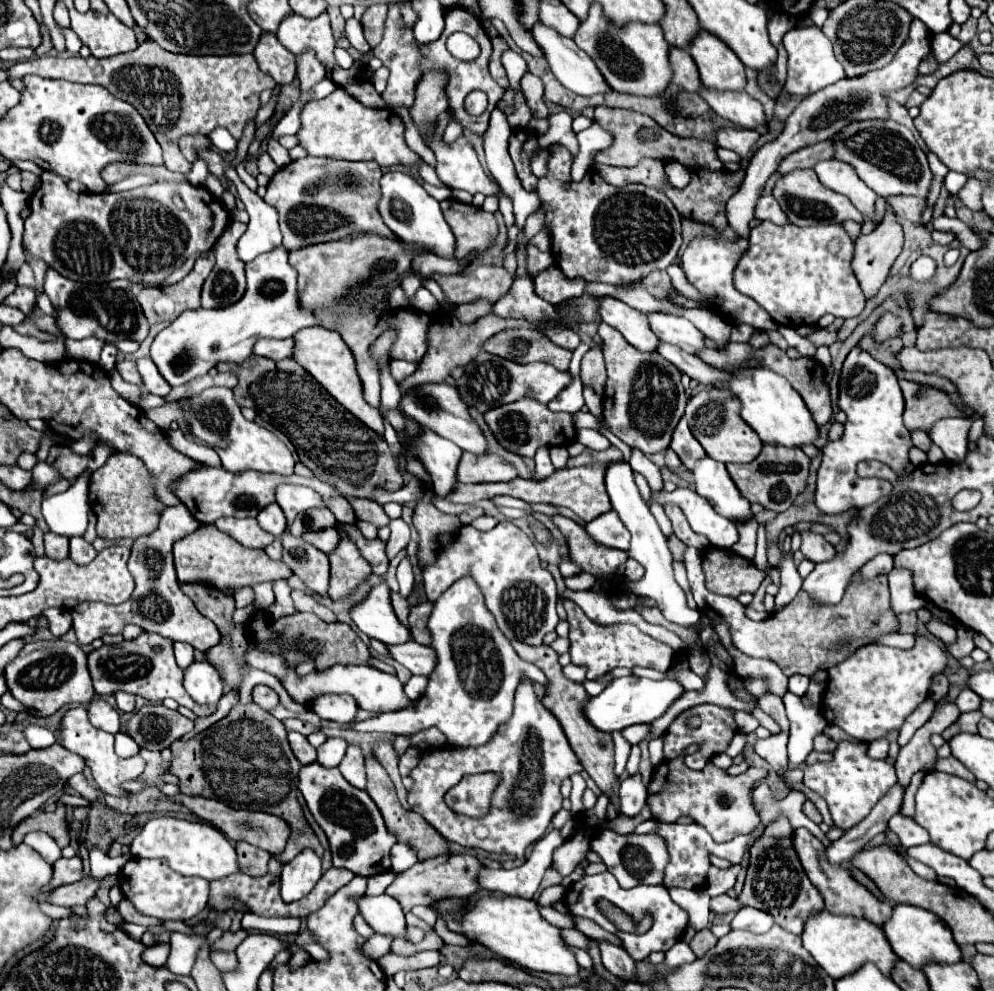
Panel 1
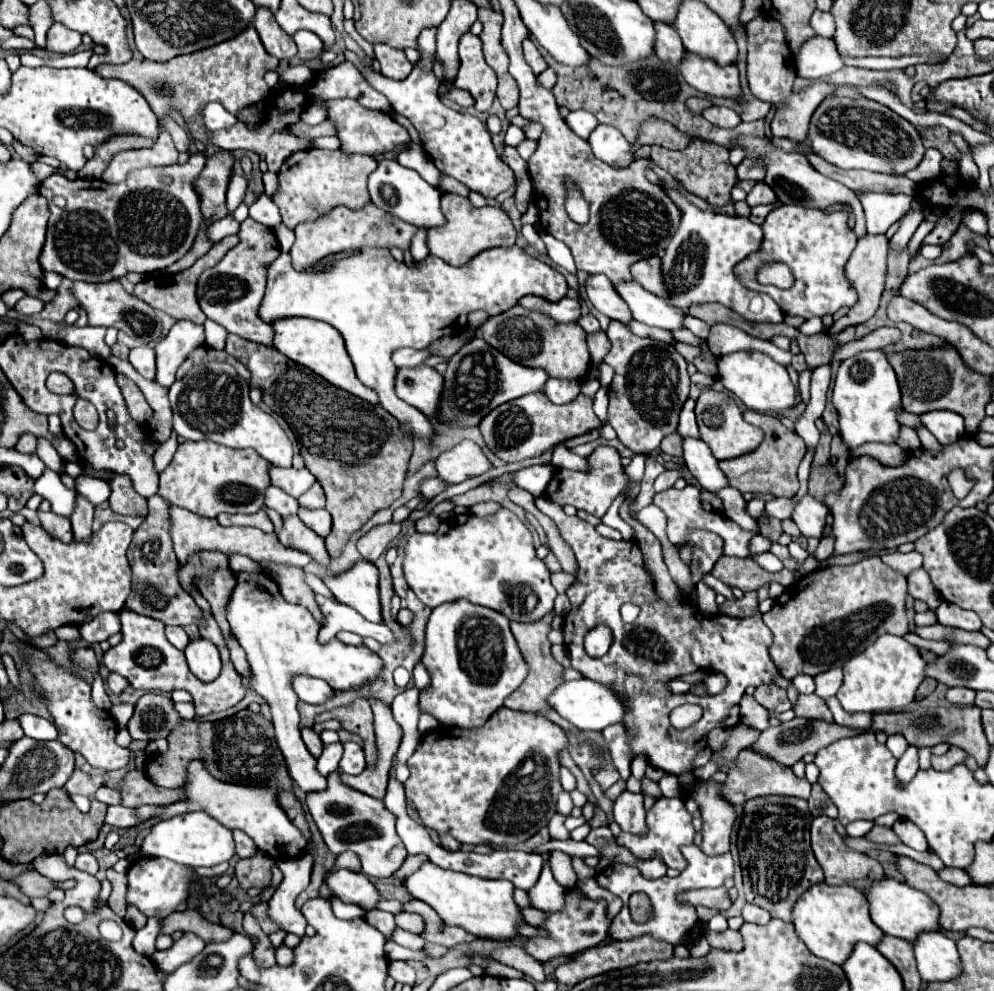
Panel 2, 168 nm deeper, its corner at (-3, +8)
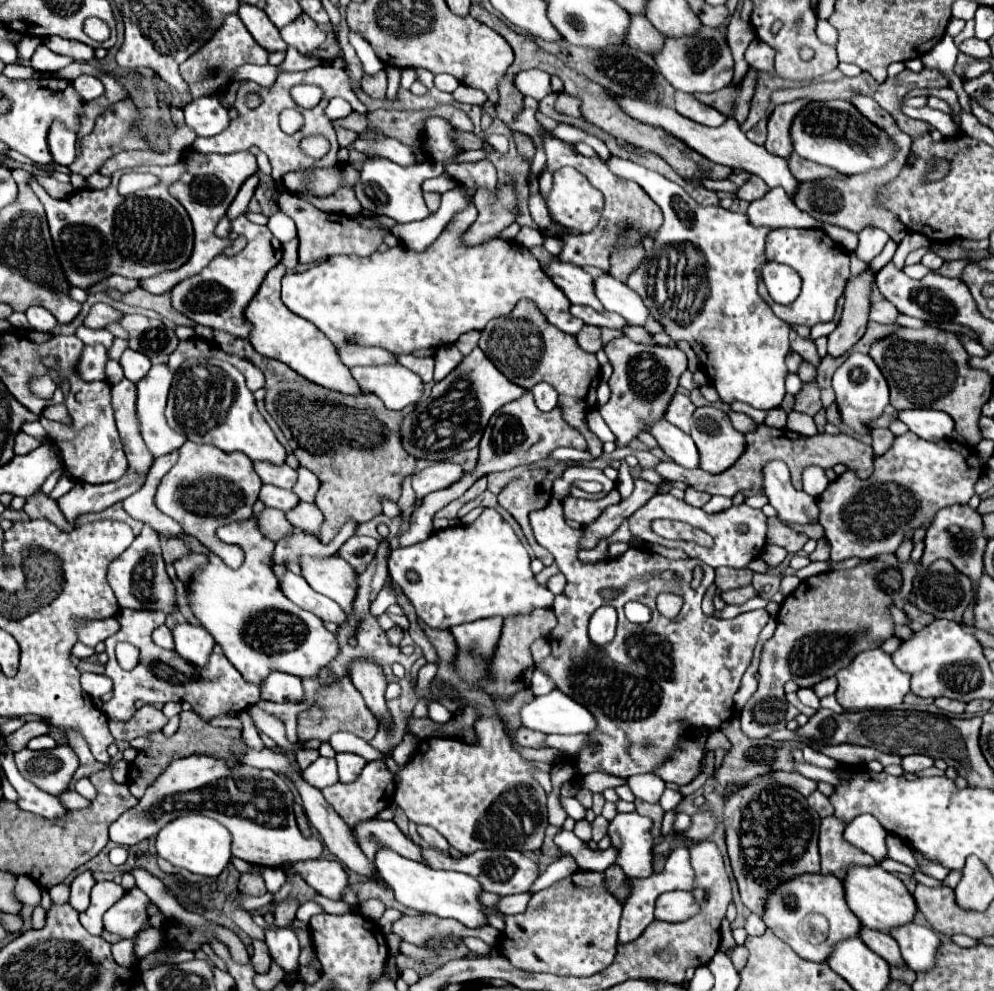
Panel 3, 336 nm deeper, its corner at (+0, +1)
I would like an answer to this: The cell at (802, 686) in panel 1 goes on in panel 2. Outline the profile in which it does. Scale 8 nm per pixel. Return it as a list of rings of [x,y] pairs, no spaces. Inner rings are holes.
[[[797,675],[797,677],[793,679],[793,685],[797,687],[799,693],[813,693],[813,691],[815,691],[815,681],[813,681],[813,677],[809,677],[809,675]]]

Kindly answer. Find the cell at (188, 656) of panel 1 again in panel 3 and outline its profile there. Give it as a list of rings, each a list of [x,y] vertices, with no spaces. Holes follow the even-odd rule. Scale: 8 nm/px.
[[[166,626],[156,628],[154,634],[152,634],[152,640],[154,640],[158,646],[166,648],[166,650],[174,650],[174,636],[172,636],[172,632],[170,632]]]

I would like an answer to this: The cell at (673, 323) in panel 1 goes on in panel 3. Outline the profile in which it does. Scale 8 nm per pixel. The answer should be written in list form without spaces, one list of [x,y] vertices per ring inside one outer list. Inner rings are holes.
[[[606,274],[596,278],[594,288],[604,308],[620,314],[622,318],[626,318],[628,324],[644,326],[646,320],[650,318],[650,310],[646,308],[644,300],[628,284],[616,280],[614,276]]]

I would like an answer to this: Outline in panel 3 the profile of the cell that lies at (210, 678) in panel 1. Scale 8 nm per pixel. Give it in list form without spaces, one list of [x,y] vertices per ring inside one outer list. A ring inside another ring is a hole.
[[[176,624],[172,628],[174,642],[176,642],[176,652],[190,664],[194,666],[206,666],[208,658],[216,646],[214,638],[210,632],[202,626],[192,626],[192,624]]]

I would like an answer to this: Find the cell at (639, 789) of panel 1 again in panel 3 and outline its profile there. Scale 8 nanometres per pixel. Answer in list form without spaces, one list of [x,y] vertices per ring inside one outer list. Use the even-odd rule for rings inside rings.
[[[638,812],[616,814],[610,822],[608,834],[612,844],[618,848],[618,862],[626,876],[646,878],[652,874],[652,844],[654,838],[650,834],[652,820],[640,816]]]

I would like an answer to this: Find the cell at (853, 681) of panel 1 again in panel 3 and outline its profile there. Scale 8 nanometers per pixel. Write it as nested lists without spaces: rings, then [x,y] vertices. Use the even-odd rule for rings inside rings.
[[[866,650],[854,658],[854,662],[836,674],[838,690],[836,700],[848,712],[862,712],[862,710],[892,710],[902,704],[902,698],[910,692],[910,674],[896,668],[892,656],[884,650]]]

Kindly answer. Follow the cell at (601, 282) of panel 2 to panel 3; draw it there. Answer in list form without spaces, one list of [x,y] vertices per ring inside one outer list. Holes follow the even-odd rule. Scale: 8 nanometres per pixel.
[[[554,258],[552,264],[548,266],[546,274],[554,280],[554,284],[566,294],[566,298],[572,304],[582,304],[590,306],[598,312],[604,310],[602,302],[594,294],[594,280],[590,274],[586,274],[578,266],[570,266],[566,262],[560,262],[560,258]]]

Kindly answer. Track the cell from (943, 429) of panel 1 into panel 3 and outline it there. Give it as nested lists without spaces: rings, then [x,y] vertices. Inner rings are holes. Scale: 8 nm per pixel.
[[[904,410],[898,414],[900,420],[920,438],[938,442],[952,438],[954,420],[938,410]]]

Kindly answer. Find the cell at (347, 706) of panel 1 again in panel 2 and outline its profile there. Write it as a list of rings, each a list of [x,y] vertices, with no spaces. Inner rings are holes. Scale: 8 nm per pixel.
[[[293,675],[293,691],[297,691],[297,697],[303,703],[311,703],[311,705],[325,703],[335,693],[325,681],[309,675]]]

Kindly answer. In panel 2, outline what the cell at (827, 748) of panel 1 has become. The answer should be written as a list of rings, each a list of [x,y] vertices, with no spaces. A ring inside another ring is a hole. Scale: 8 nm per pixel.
[[[799,694],[795,705],[793,705],[797,717],[805,717],[805,719],[825,719],[829,723],[833,723],[831,711],[825,705],[825,701],[817,695],[804,695]]]

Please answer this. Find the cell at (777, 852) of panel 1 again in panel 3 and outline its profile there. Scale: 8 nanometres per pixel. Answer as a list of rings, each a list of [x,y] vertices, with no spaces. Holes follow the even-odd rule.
[[[758,776],[750,786],[730,796],[724,804],[726,846],[738,880],[742,902],[750,912],[762,916],[768,896],[782,884],[802,874],[820,872],[818,826],[820,816],[808,808],[802,794],[774,786],[766,776]]]

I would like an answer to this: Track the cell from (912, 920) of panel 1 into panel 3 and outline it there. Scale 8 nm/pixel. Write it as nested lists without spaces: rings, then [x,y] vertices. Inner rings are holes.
[[[852,866],[844,880],[844,888],[846,888],[846,902],[848,902],[850,910],[860,918],[860,922],[866,928],[890,932],[894,928],[914,922],[914,916],[918,912],[914,896],[906,890],[902,880],[898,880],[894,874],[882,870],[880,866],[874,866],[874,868]]]

